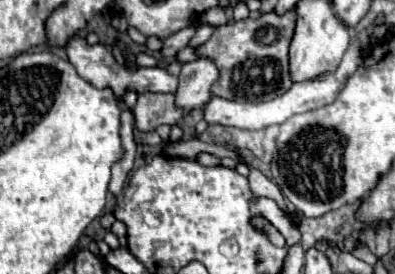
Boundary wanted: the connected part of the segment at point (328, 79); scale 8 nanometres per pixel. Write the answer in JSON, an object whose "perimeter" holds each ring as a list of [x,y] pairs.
{"perimeter":[[[369,29],[359,31],[357,37],[351,41],[341,65],[333,71],[333,73],[325,73],[325,77],[319,77],[317,81],[305,81],[305,83],[295,83],[287,93],[283,93],[281,97],[275,97],[273,101],[265,101],[265,103],[237,103],[237,101],[225,101],[221,97],[211,97],[209,103],[205,105],[205,121],[207,123],[219,123],[225,127],[239,127],[239,129],[265,129],[271,125],[281,125],[283,121],[287,121],[291,115],[295,113],[305,113],[311,109],[319,109],[323,105],[329,105],[335,101],[335,97],[339,95],[339,91],[345,87],[345,81],[349,79],[351,73],[355,73],[355,69],[363,63],[363,45],[367,43],[367,35]]]}

